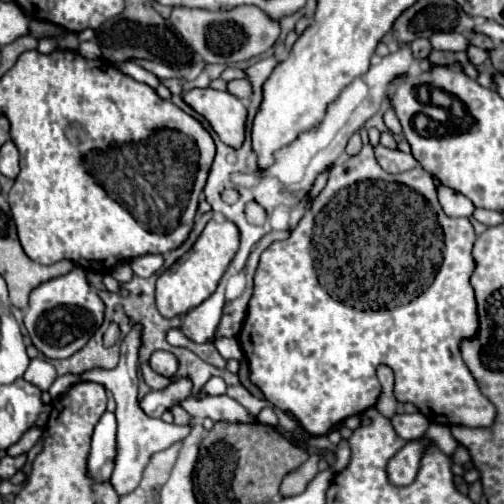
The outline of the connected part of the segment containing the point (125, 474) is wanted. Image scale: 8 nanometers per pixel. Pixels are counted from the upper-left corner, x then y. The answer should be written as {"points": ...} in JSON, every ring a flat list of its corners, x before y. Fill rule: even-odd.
{"points":[[133,324,129,334,123,338,121,342,121,360,117,364,117,368,113,370,103,370,103,368,91,368,85,370,81,374,81,380,91,380,91,382,99,382,103,384,117,402,117,458,115,458,115,470,111,474,111,484,115,488,115,492,119,496,125,496,129,492,133,492,141,480,141,472,147,466,149,458,155,452,161,452,165,448,169,448,171,444,183,440,191,428,189,426,177,426,177,424,167,424,163,420,151,418,143,412,143,408,139,406,139,398,137,398,137,368,139,368,139,352,141,352,141,324]]}

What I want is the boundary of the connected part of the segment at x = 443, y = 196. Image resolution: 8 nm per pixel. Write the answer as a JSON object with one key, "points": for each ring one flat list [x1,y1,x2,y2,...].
{"points":[[439,186,437,190,439,190,439,202,447,216,467,216,469,218,473,214,475,206,467,196,455,192,449,186]]}

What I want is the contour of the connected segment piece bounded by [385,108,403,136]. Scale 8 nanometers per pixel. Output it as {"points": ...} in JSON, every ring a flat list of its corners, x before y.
{"points":[[391,108,385,112,385,126,387,126,395,136,401,136,401,134,403,134,401,124,399,124,399,120,397,120,397,116,395,116,395,112,393,112]]}

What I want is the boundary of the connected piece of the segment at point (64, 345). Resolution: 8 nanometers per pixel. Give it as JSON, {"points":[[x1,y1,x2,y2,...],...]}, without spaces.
{"points":[[75,266,69,274,39,284,29,296,25,328,33,346,47,358,69,358,81,350,103,322,103,300,87,284,85,270]]}

